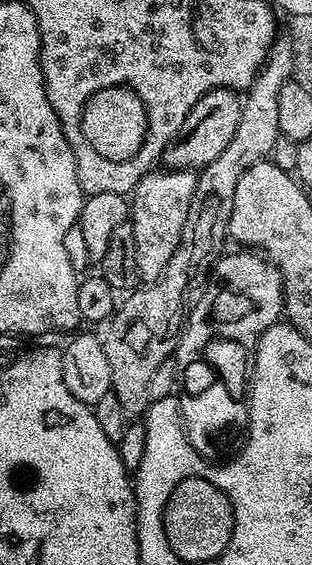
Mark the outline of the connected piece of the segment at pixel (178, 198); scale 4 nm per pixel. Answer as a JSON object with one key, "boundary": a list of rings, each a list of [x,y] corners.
{"boundary":[[[154,169],[145,175],[131,193],[131,222],[135,233],[135,261],[140,282],[152,285],[161,278],[167,261],[179,245],[183,233],[183,221],[187,221],[187,209],[191,209],[191,197],[195,193],[197,175],[191,171]]]}

